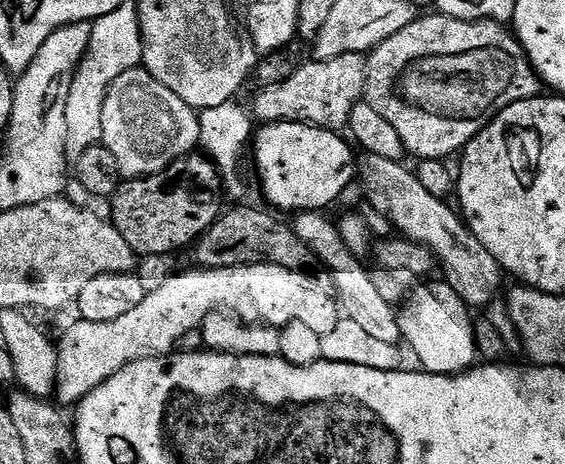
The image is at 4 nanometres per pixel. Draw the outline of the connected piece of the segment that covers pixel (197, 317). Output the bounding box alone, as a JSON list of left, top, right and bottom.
[55,265,343,406]

